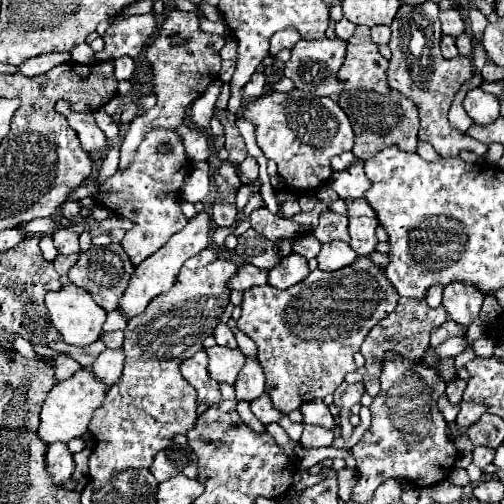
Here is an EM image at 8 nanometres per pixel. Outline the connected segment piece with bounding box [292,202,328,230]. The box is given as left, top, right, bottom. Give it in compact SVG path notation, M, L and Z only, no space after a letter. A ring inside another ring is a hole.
M318 202L312 212L298 212L296 216L292 216L292 220L298 222L300 226L307 226L309 229L312 227L313 230L318 225L320 212L324 212L326 208L328 208L328 206L326 206L324 202Z

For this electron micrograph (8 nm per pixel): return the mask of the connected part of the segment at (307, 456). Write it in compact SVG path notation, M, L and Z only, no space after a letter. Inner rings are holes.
M270 424L270 426L266 426L266 430L276 440L276 444L286 452L290 462L294 462L300 470L306 470L306 468L322 462L325 458L345 459L352 455L350 449L337 449L333 446L328 446L328 448L304 448L298 442L294 442L280 424Z

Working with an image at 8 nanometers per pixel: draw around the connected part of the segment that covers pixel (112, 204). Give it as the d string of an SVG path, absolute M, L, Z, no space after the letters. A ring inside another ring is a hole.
M158 128L144 136L128 170L116 172L106 182L88 178L82 186L78 186L70 194L70 200L82 200L86 196L92 196L108 210L112 210L124 218L130 218L134 222L134 228L126 232L126 236L120 244L126 250L126 254L132 258L132 264L140 264L152 252L156 252L160 246L164 246L170 236L174 236L178 230L182 230L186 226L188 220L180 212L180 200L182 200L180 186L188 172L190 172L190 162L184 154L184 144L182 144L180 134ZM164 142L168 142L172 146L170 154L158 152L160 144L164 144ZM104 192L110 192L110 194L104 194Z

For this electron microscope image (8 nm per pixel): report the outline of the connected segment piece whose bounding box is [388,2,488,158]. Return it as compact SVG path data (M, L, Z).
M424 2L420 6L408 6L402 4L396 18L390 24L392 38L390 38L390 72L388 72L388 84L406 94L412 102L416 102L420 110L420 142L428 142L436 148L436 152L444 158L458 158L462 150L486 156L488 146L474 142L460 130L452 128L448 124L448 108L452 104L454 94L474 78L474 68L470 58L460 60L444 60L440 54L440 20L438 20L438 4Z

